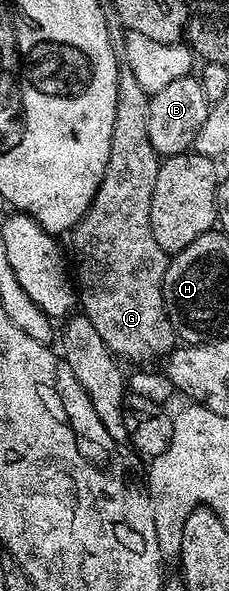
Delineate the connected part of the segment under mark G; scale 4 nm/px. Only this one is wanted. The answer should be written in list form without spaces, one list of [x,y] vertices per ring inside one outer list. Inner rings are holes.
[[[126,63],[120,64],[117,79],[117,115],[113,119],[109,163],[105,167],[105,175],[101,179],[101,187],[97,187],[93,203],[69,233],[71,249],[75,252],[76,263],[79,264],[77,285],[81,290],[82,316],[87,317],[93,327],[97,327],[97,332],[101,334],[101,339],[105,339],[107,348],[124,362],[155,361],[158,357],[163,359],[177,348],[175,329],[169,323],[163,298],[163,280],[169,254],[157,247],[157,239],[153,239],[153,227],[149,219],[151,196],[153,187],[157,184],[157,171],[161,160],[153,143],[149,143],[150,102],[150,96],[145,87],[137,83],[133,71],[129,71]]]

